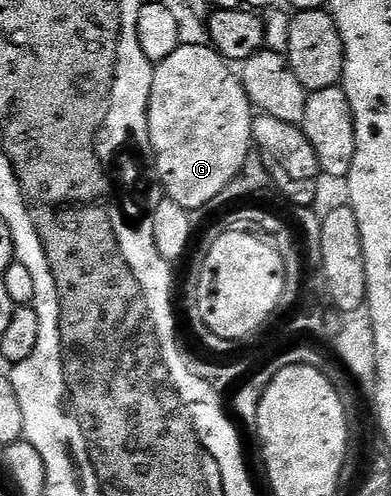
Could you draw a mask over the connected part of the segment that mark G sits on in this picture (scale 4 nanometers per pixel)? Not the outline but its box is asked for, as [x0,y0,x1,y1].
[147,43,255,211]

